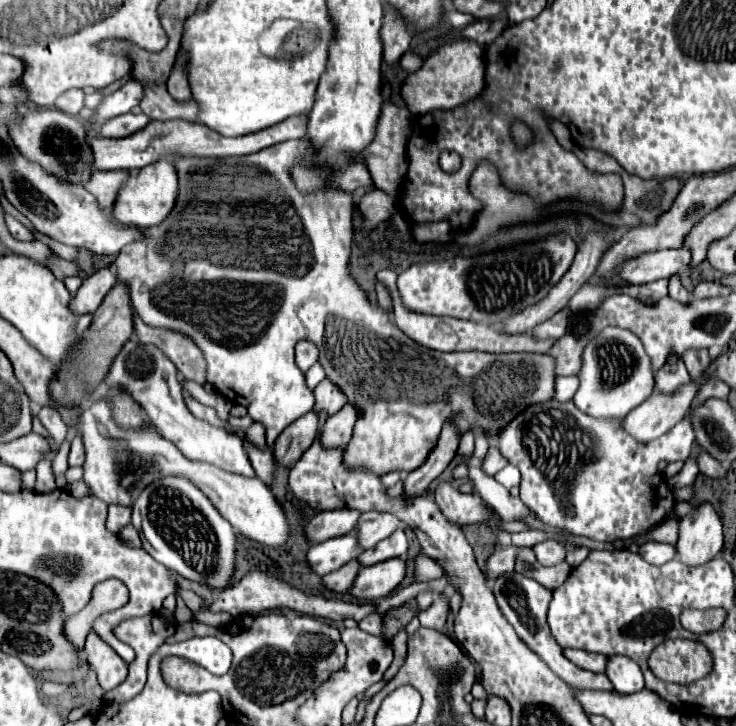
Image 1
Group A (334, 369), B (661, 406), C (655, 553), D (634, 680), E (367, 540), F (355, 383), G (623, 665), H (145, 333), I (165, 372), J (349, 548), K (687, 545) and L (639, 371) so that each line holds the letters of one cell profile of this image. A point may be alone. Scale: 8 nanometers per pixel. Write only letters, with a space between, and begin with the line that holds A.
A F
B
C
D G
E
H
I
J
K
L

